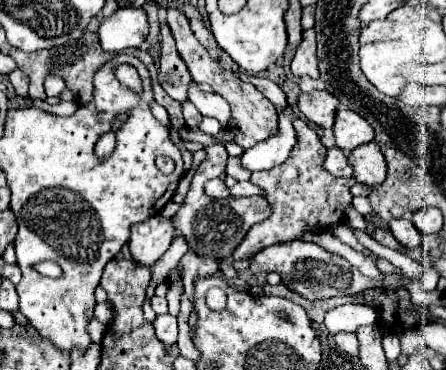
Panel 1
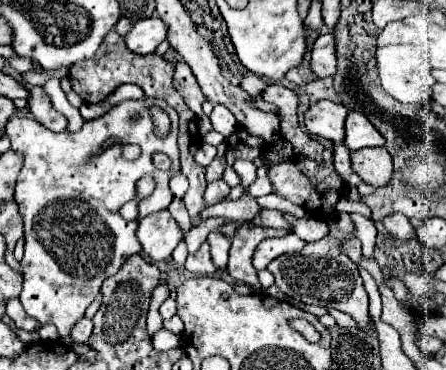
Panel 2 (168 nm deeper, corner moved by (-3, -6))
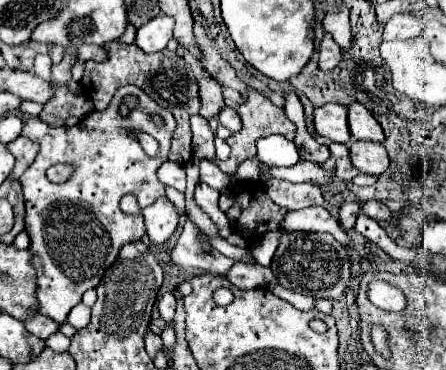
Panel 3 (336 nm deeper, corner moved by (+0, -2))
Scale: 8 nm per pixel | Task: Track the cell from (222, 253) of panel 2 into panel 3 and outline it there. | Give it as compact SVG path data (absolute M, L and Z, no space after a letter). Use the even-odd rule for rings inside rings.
M198 181L196 183L196 189L194 189L194 201L198 203L198 206L202 207L202 210L208 214L211 220L218 228L219 235L222 238L227 238L232 232L231 223L228 221L227 216L219 209L218 197L220 193L212 187L208 187L206 183ZM229 228L229 231L227 231Z

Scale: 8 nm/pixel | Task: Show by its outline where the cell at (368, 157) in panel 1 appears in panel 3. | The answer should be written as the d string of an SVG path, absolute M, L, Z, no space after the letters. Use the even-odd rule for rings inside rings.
M354 141L350 145L350 159L360 173L368 173L368 175L384 173L390 163L384 145L374 141Z

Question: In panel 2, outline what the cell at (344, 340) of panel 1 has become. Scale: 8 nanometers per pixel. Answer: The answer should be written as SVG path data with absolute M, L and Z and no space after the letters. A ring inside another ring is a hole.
M329 309L329 313L333 315L333 319L337 321L337 325L339 327L345 327L345 329L353 329L357 323L353 321L353 317L351 315L347 315L347 313L341 313L341 311L337 311L337 309Z

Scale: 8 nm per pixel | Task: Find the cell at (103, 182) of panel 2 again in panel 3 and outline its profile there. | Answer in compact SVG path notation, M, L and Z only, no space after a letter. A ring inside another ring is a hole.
M134 85L120 87L108 109L88 113L74 127L50 127L38 117L24 121L22 135L40 143L36 161L24 171L20 181L26 203L26 231L32 239L32 263L38 271L36 295L42 315L64 323L70 309L82 301L84 291L100 283L104 271L118 257L120 247L128 241L138 241L146 233L144 217L122 213L120 199L134 193L140 207L148 207L164 195L164 185L158 181L156 171L168 161L166 155L174 129L176 121L172 113ZM128 95L138 99L138 107L128 117L122 117L120 105ZM152 115L160 115L166 125L154 125ZM132 131L144 131L158 141L160 149L156 157L144 153ZM56 163L74 163L74 171L66 183L50 183L46 179L46 169Z

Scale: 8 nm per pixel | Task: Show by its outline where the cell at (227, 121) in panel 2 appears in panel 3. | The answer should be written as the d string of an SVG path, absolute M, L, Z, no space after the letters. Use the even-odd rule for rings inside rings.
M224 107L222 111L220 111L220 123L224 125L224 127L228 127L228 129L232 129L232 131L240 131L242 129L242 121L240 121L240 115L234 111L234 109L230 109L230 107Z

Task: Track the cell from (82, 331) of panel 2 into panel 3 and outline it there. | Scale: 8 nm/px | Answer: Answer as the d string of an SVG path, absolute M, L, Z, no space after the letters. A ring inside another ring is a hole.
M84 303L76 305L70 313L68 313L68 319L66 319L70 325L74 325L76 329L84 329L90 321L90 307L86 307Z

